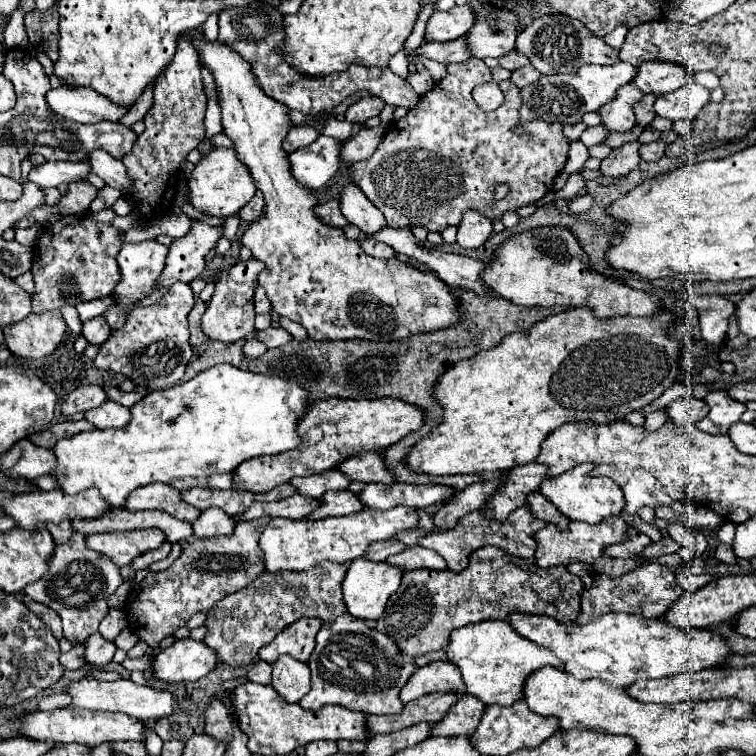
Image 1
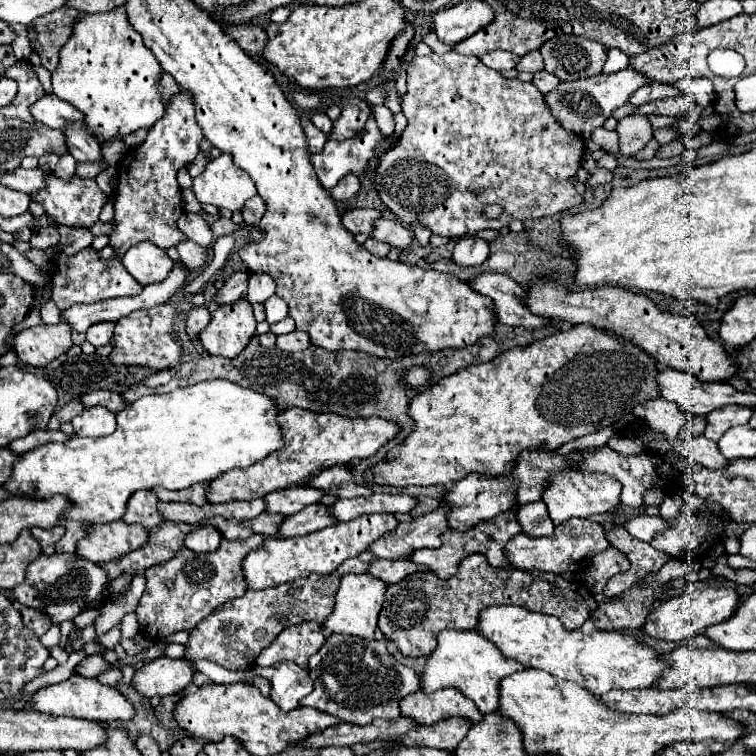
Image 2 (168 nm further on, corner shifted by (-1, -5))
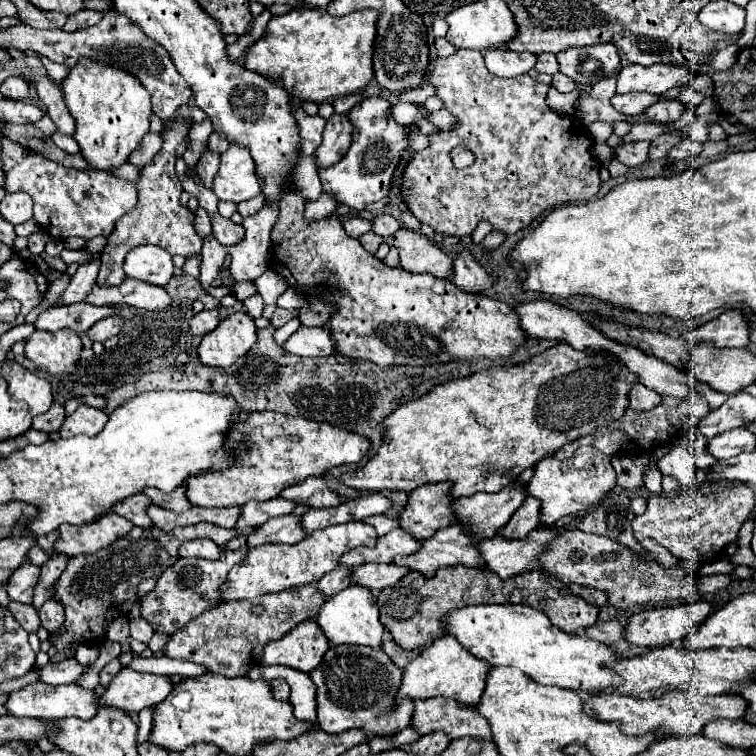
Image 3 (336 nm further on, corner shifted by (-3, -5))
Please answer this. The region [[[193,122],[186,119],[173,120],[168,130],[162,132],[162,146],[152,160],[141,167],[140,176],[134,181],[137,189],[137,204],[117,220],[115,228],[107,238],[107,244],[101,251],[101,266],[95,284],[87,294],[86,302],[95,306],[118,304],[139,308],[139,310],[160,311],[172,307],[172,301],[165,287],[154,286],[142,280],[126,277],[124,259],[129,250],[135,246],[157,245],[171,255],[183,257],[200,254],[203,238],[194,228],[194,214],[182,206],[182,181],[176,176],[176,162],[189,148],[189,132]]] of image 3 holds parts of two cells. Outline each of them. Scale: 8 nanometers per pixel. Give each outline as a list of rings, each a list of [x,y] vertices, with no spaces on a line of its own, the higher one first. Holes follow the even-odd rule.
[[[186,119],[173,120],[168,130],[162,132],[162,146],[154,154],[152,160],[141,167],[140,176],[134,181],[137,189],[137,204],[135,207],[117,220],[115,228],[107,238],[107,244],[101,251],[101,266],[96,278],[99,285],[114,286],[121,284],[126,277],[124,259],[129,250],[135,246],[157,245],[171,255],[183,257],[200,254],[203,238],[194,228],[194,214],[182,206],[182,181],[176,176],[176,162],[189,148],[189,132],[193,122]]]
[[[125,277],[121,284],[108,286],[99,285],[95,281],[86,302],[95,306],[118,304],[139,308],[139,310],[160,311],[172,307],[172,301],[165,287],[154,286],[142,280]]]

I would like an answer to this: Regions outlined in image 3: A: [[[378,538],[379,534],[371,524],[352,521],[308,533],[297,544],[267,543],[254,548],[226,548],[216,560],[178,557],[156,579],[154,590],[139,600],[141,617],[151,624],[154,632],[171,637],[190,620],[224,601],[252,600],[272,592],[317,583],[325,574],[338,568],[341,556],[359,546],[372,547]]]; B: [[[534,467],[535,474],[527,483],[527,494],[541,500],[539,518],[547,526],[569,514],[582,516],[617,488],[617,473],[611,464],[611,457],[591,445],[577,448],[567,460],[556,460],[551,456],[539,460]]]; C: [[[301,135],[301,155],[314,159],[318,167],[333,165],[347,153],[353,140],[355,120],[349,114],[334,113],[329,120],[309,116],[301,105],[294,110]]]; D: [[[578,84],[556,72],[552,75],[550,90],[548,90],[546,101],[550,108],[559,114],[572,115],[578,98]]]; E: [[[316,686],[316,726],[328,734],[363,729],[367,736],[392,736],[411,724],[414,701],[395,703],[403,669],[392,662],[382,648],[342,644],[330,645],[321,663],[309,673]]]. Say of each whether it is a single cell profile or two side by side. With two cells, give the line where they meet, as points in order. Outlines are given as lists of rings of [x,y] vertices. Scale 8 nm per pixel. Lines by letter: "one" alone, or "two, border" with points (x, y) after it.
A: two, border (250, 548), (247, 555), (228, 572), (226, 579), (220, 586), (220, 596), (224, 600)
B: one
C: two, border (326, 121), (321, 141), (316, 149), (315, 159)
D: two, border (550, 87), (554, 87), (562, 92), (568, 92), (572, 89), (576, 90)
E: one

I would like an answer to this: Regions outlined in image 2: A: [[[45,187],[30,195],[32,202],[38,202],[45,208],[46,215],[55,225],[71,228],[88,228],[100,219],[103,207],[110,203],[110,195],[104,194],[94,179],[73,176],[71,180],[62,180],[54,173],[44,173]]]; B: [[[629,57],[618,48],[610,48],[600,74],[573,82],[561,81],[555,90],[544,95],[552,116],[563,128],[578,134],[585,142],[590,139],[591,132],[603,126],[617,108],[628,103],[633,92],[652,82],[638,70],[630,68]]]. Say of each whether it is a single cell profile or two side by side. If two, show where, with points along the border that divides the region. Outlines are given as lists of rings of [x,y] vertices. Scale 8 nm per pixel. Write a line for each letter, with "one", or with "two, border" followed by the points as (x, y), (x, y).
A: one
B: two, border (629, 67), (608, 74), (601, 73)

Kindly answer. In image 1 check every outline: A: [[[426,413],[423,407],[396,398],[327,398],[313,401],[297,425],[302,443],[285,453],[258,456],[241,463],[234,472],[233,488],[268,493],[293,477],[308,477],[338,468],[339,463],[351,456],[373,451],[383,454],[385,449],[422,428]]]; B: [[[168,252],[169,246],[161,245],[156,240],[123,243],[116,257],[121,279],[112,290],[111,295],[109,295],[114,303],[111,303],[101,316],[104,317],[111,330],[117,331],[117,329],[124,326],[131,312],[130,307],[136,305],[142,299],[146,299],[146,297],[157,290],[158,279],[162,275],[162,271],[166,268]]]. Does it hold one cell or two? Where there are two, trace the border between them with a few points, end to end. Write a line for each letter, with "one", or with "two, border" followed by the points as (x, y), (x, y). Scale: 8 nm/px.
A: one
B: one

